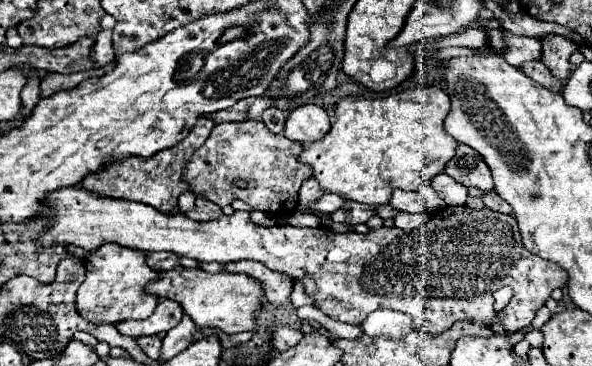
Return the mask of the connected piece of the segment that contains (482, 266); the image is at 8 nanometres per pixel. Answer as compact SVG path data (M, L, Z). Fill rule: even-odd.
M59 188L45 196L41 202L41 210L31 220L49 220L49 226L35 240L37 246L55 246L55 244L75 244L89 252L95 248L117 242L127 248L139 248L143 252L153 250L169 250L187 258L195 258L199 262L235 262L235 260L257 260L263 262L271 270L279 270L293 280L301 280L301 270L305 272L303 284L305 294L315 300L315 306L333 320L361 326L363 320L379 308L391 308L405 314L411 314L419 326L431 324L431 334L439 334L449 330L455 322L469 320L479 322L483 326L503 324L507 332L517 332L527 328L535 318L535 312L545 306L547 298L555 288L567 286L567 272L547 262L535 254L531 254L521 240L521 232L517 220L511 214L493 212L489 208L473 210L467 206L447 206L445 210L433 214L423 226L417 230L405 232L397 226L383 226L379 230L371 230L369 234L357 232L333 232L325 226L319 228L295 228L295 226L257 226L251 222L249 212L235 212L233 216L223 216L215 222L195 222L185 214L161 214L153 206L139 202L123 202L111 198L99 198L97 194L87 194L81 188ZM511 286L513 298L505 310L495 312L493 308L493 292L497 288Z

